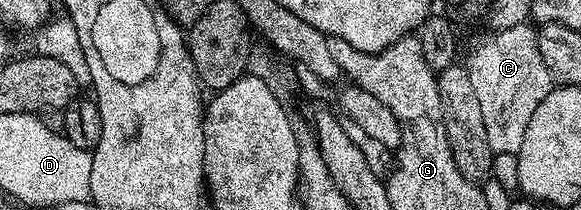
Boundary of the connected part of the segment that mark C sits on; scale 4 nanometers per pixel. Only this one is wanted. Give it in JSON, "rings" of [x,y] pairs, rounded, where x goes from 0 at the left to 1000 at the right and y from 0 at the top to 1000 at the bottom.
{"rings":[[[917,114],[859,138],[843,171],[850,176],[840,181],[806,286],[812,419],[826,486],[843,714],[852,738],[890,738],[923,510],[929,510],[947,443],[950,371],[943,319],[936,319],[936,281],[929,281],[926,162]]]}

